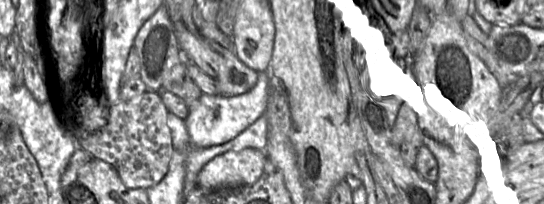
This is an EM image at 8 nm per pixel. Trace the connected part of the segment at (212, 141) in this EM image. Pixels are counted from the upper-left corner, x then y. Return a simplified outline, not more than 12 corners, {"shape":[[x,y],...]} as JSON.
{"shape":[[273,78],[243,94],[203,93],[185,119],[191,144],[226,143],[265,113]]}

